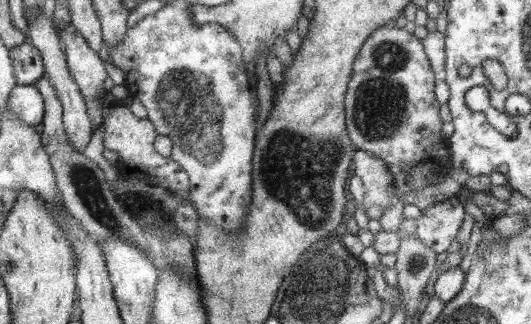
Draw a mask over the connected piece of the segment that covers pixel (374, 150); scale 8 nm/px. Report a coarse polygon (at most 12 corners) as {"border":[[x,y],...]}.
{"border":[[382,26],[346,90],[390,208],[452,171],[420,38]]}

